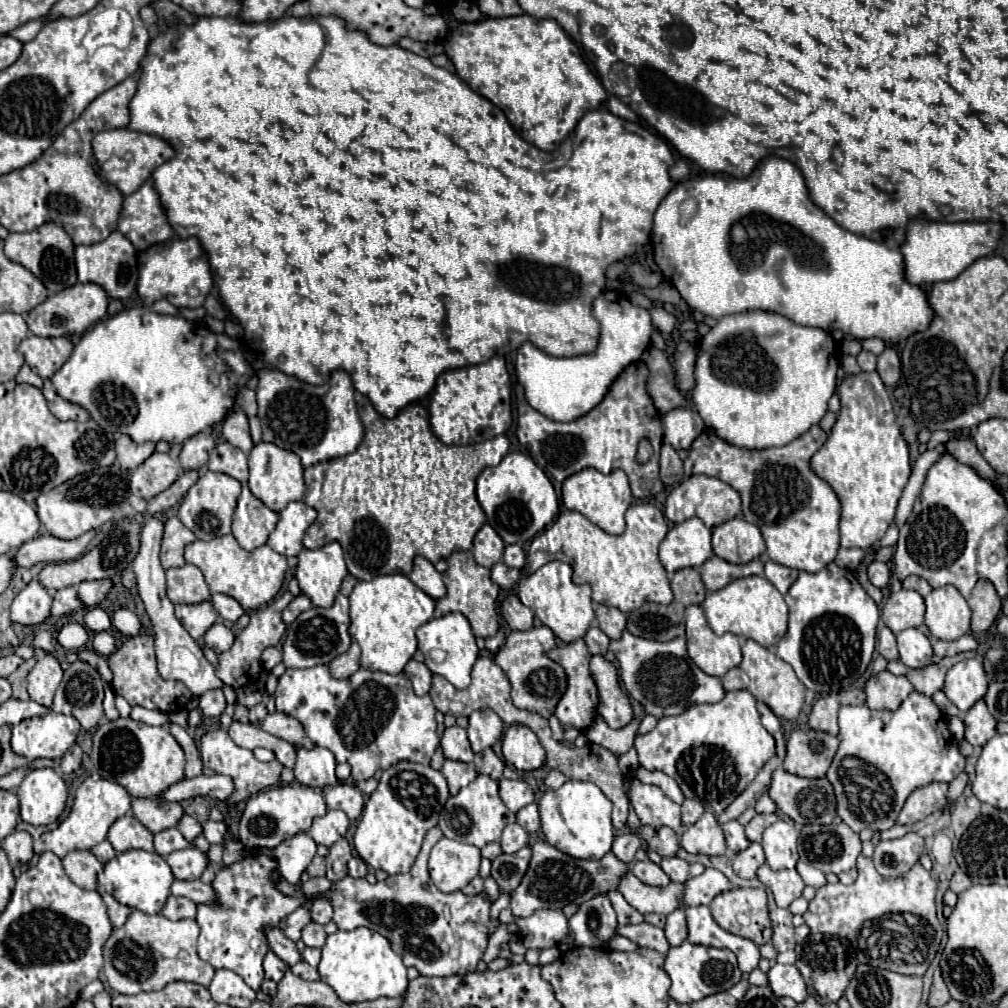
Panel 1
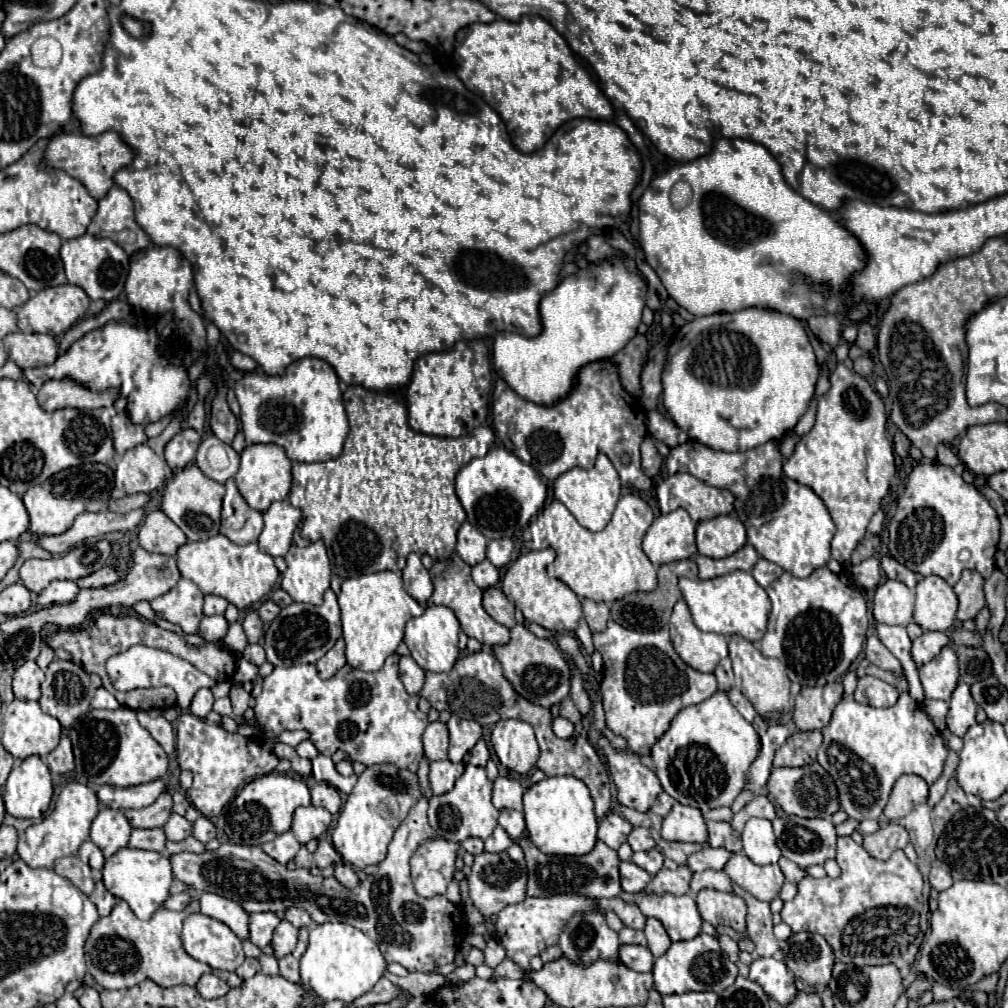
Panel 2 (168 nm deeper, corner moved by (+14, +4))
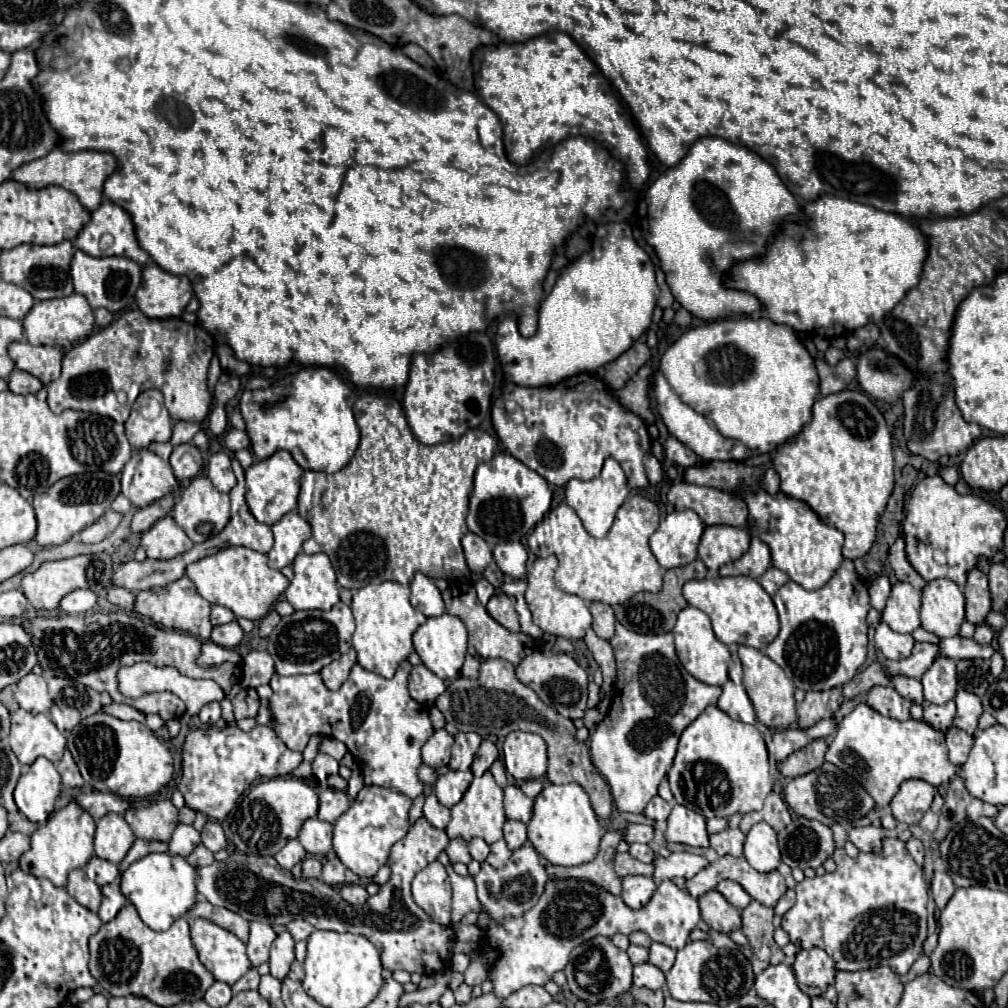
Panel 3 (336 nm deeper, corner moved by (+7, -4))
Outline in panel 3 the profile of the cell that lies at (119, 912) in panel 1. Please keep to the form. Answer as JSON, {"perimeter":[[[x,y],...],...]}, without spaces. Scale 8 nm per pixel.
{"perimeter":[[[117,880],[111,882],[111,884],[107,884],[107,886],[103,886],[101,892],[103,892],[103,902],[101,902],[101,908],[99,908],[97,914],[99,914],[101,922],[109,922],[127,904],[127,898],[121,894]]]}

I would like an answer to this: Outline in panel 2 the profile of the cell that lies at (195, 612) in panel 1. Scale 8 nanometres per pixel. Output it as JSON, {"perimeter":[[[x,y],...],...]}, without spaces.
{"perimeter":[[[180,578],[178,584],[158,598],[158,604],[152,604],[154,612],[164,616],[164,620],[180,626],[186,634],[196,634],[202,614],[202,592],[200,588],[186,578]]]}

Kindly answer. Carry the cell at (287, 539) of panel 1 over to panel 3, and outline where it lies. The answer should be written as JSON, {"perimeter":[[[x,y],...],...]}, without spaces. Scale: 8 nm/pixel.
{"perimeter":[[[287,512],[279,522],[271,526],[271,530],[275,536],[275,544],[267,554],[269,566],[281,570],[283,566],[293,564],[295,556],[301,552],[303,542],[311,536],[311,526],[297,512]]]}

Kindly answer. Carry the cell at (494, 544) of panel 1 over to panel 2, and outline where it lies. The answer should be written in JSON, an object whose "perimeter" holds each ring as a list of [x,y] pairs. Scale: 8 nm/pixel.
{"perimeter":[[[464,522],[458,530],[458,546],[456,546],[456,554],[468,562],[470,566],[482,562],[486,558],[486,546],[488,540],[484,538],[484,534],[480,534],[472,524]]]}

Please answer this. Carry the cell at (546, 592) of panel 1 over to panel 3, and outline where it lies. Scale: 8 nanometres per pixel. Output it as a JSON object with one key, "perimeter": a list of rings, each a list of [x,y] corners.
{"perimeter":[[[555,556],[537,558],[533,562],[533,566],[527,570],[525,600],[527,600],[527,606],[531,610],[533,622],[543,632],[549,632],[549,634],[555,634],[555,636],[563,636],[567,640],[579,640],[579,638],[585,636],[585,630],[591,626],[591,612],[589,612],[585,600],[581,600],[579,596],[565,594],[563,590],[559,590],[555,586],[555,580],[553,580],[555,568],[557,568],[557,558]]]}

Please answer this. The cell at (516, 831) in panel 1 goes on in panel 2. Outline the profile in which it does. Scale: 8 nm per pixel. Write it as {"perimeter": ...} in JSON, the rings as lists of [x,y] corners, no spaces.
{"perimeter":[[[496,826],[494,834],[484,842],[484,844],[486,844],[486,846],[484,846],[484,852],[504,852],[512,842],[514,842],[514,840],[508,838],[506,830],[504,830],[502,826]]]}

